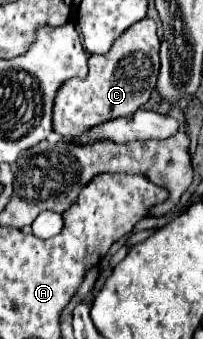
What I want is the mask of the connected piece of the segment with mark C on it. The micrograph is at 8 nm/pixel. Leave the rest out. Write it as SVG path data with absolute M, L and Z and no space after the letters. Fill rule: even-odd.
M144 17L144 19L136 21L136 25L130 25L112 43L110 53L90 55L88 79L68 79L68 81L64 81L64 85L60 85L60 89L56 93L56 103L52 109L52 129L60 137L76 137L76 135L92 129L92 125L100 125L100 123L116 119L116 117L132 117L132 113L136 113L136 109L140 109L150 99L150 95L156 87L156 79L158 79L158 71L160 71L158 49L160 49L160 39L156 35L156 23L150 17Z

